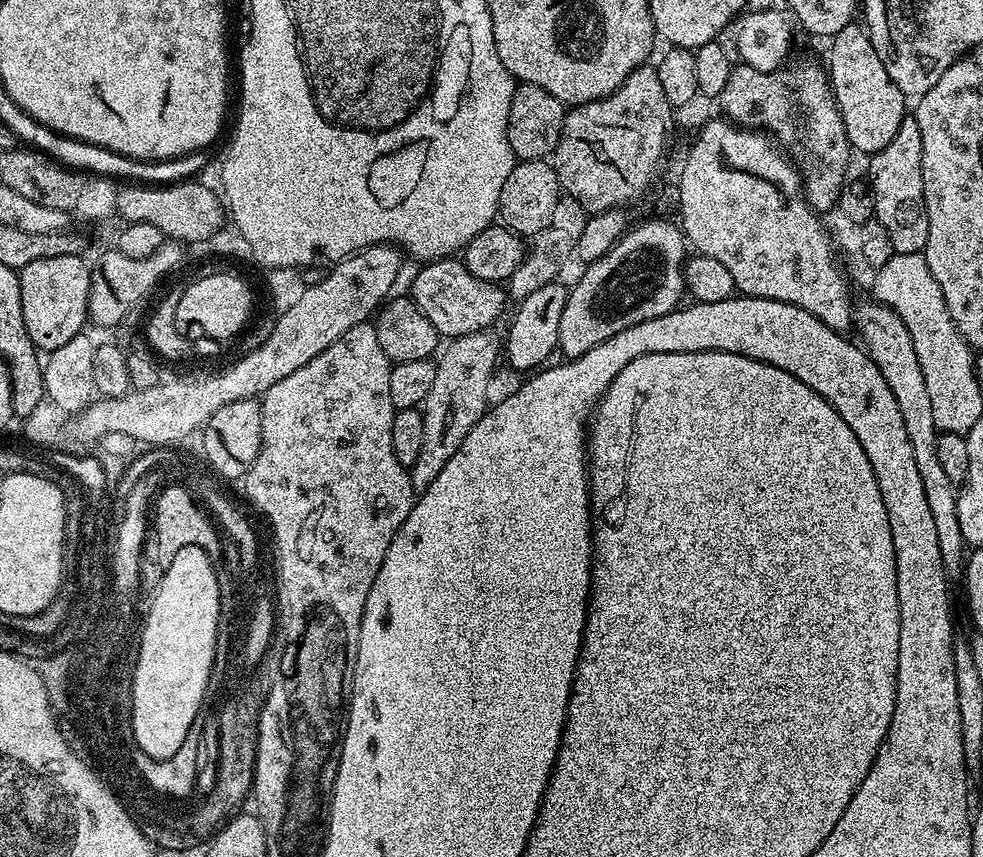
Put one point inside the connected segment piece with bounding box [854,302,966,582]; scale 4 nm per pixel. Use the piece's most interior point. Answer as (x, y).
(886, 340)

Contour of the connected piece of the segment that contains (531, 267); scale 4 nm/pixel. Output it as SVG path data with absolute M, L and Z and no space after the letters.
M567 194L561 195L557 206L554 206L550 225L533 237L519 269L514 270L507 281L506 290L511 301L525 300L542 286L559 283L564 278L562 276L577 265L578 241L585 230L588 217L585 208L576 198Z

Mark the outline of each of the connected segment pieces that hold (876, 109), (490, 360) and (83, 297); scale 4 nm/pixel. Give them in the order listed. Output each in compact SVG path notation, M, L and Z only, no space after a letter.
M863 23L842 26L838 34L830 37L829 44L832 45L828 48L826 71L842 114L842 126L846 126L846 138L857 153L871 154L882 150L882 146L888 145L890 138L898 134L898 126L902 126L906 119L905 94L894 86L894 78L886 74L886 66L882 66L882 58L878 58L878 50L874 50L874 42L870 42Z
M492 330L471 332L449 339L443 345L436 360L434 386L430 386L430 394L426 394L422 405L422 451L418 453L418 462L414 462L410 469L413 488L426 489L438 474L442 474L442 466L454 458L454 450L462 446L466 434L474 430L476 423L488 411L488 383L496 368L496 355L502 352L501 337L499 340L494 333Z
M79 255L38 258L30 262L30 266L19 269L22 286L22 318L26 322L26 334L30 334L34 346L41 353L47 354L58 350L58 346L70 342L70 338L81 335L85 331L84 324L89 323L88 299L90 298L92 274L89 265L84 265L80 259Z

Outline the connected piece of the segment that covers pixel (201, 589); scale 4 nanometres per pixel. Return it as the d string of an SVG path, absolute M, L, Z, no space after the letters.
M194 545L178 551L149 604L152 605L148 608L148 621L142 624L146 632L144 660L140 660L133 690L132 729L140 751L155 760L169 760L186 742L190 726L205 703L208 679L213 670L212 636L219 630L220 594L211 557Z

